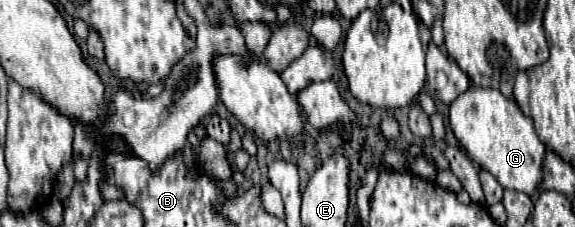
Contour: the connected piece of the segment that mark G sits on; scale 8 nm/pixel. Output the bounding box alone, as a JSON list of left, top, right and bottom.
[449,86,545,196]

